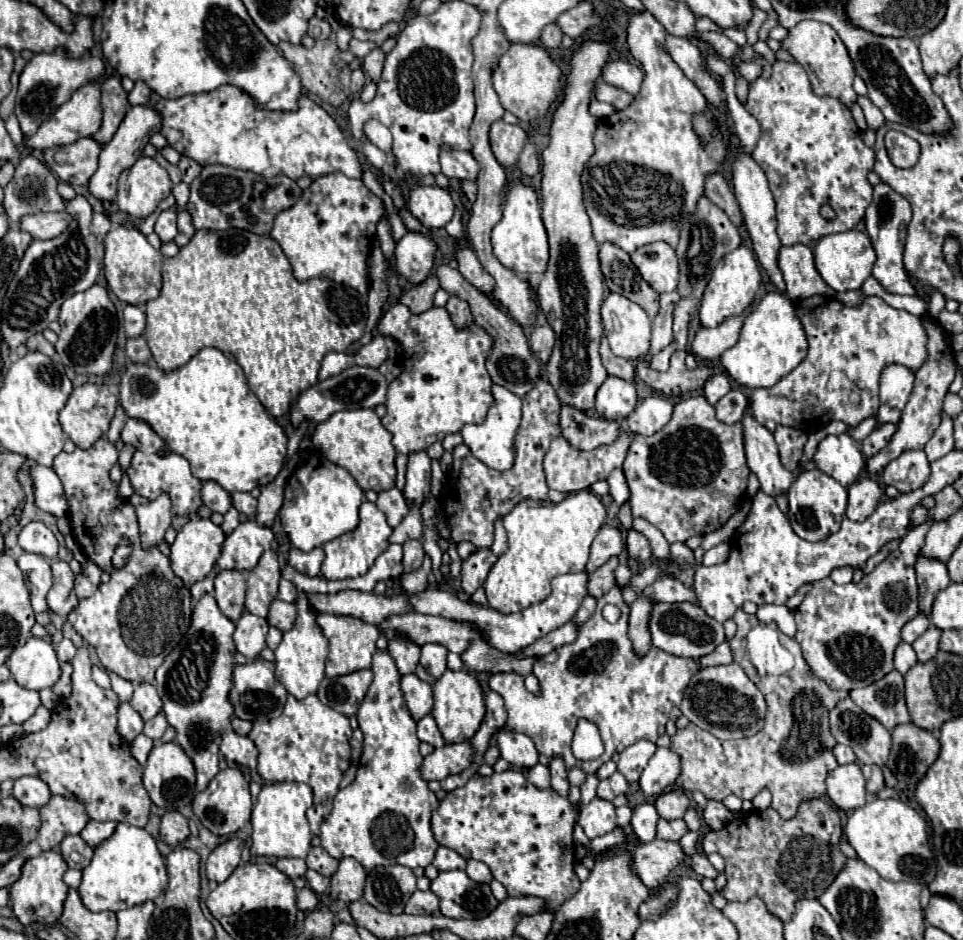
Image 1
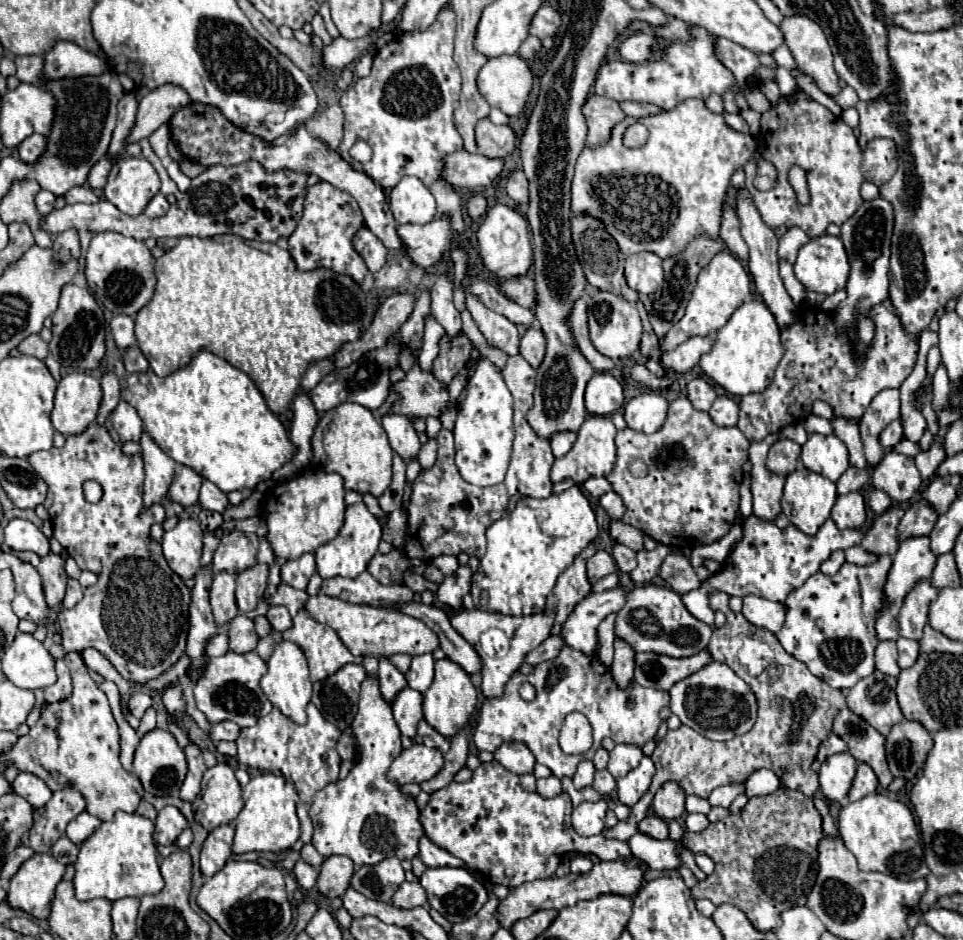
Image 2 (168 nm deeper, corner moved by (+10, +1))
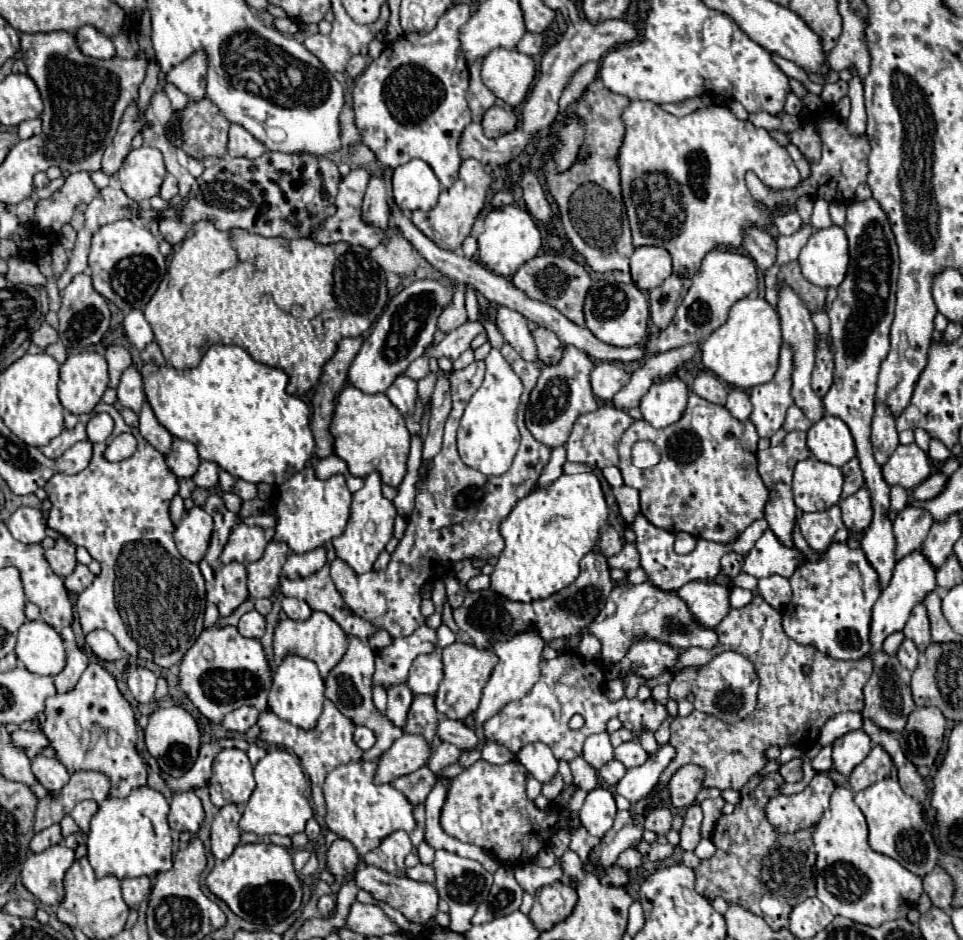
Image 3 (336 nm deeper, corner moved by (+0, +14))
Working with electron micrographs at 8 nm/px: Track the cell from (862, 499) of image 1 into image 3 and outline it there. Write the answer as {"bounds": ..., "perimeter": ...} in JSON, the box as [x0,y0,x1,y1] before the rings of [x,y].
{"bounds":[839,487,873,531],"perimeter":[[[861,487],[857,493],[841,499],[839,503],[843,511],[843,523],[849,531],[865,531],[873,519],[873,507],[871,507],[871,497],[867,487]]]}

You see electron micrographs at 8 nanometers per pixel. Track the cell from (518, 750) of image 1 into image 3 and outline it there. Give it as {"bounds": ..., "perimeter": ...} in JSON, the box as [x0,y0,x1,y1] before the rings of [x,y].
{"bounds":[517,741,557,783],"perimeter":[[[539,741],[521,747],[521,751],[517,753],[517,759],[541,783],[547,783],[553,777],[553,773],[557,771],[557,759],[553,757],[551,749]]]}

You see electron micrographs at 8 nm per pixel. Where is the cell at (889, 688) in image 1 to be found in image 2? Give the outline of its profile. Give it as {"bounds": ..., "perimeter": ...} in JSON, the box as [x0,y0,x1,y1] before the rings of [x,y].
{"bounds":[847,670,905,736],"perimeter":[[[875,670],[871,676],[861,678],[847,696],[849,710],[875,726],[883,736],[889,734],[893,724],[905,720],[895,698],[895,682],[895,676]]]}

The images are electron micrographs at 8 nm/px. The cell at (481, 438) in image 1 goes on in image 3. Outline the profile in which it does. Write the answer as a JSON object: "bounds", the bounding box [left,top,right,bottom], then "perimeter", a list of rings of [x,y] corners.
{"bounds":[457,349,523,475],"perimeter":[[[491,349],[485,359],[487,373],[481,387],[473,393],[457,431],[457,449],[465,465],[481,471],[483,475],[503,475],[509,471],[517,449],[519,449],[519,429],[517,429],[517,407],[523,393],[521,379],[515,375],[511,365],[503,359],[499,349]]]}

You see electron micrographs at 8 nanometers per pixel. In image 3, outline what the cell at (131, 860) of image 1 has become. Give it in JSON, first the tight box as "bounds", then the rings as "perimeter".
{"bounds":[87,789,171,879],"perimeter":[[[135,789],[127,799],[107,797],[91,821],[87,835],[87,859],[99,879],[113,875],[117,879],[127,877],[153,877],[161,871],[169,871],[171,863],[171,829],[167,825],[169,803],[165,797],[151,789]]]}

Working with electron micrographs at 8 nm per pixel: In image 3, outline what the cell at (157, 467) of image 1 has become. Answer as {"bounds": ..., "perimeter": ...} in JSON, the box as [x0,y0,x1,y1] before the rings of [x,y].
{"bounds":[117,367,145,413],"perimeter":[[[129,367],[123,377],[121,383],[117,387],[117,399],[123,407],[131,409],[133,413],[139,413],[143,403],[145,403],[145,393],[143,393],[143,381],[139,371],[135,371],[133,367]]]}

